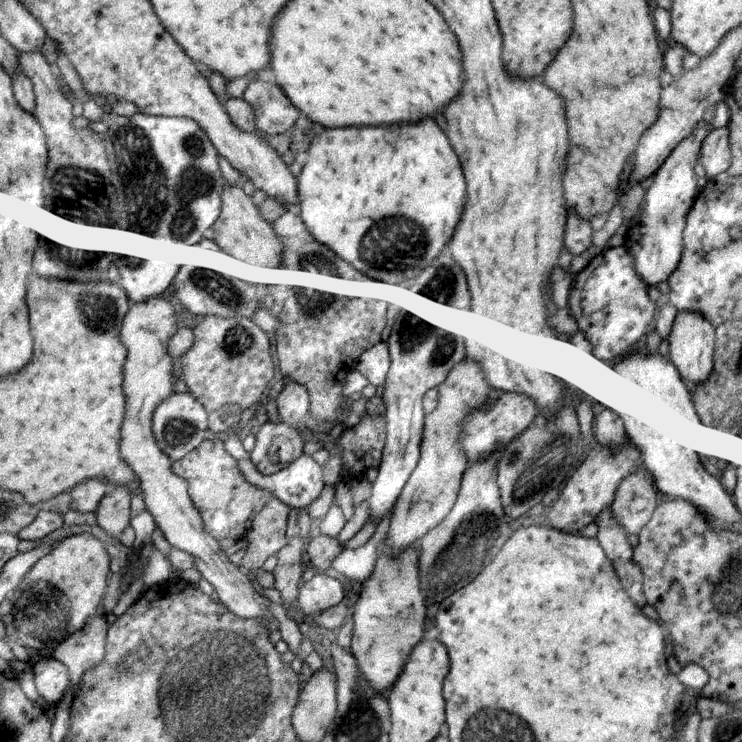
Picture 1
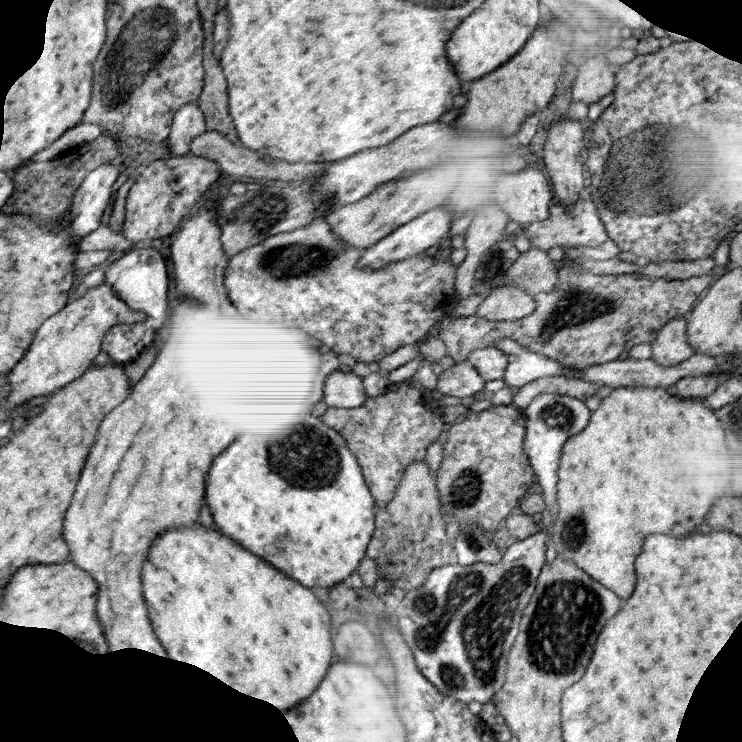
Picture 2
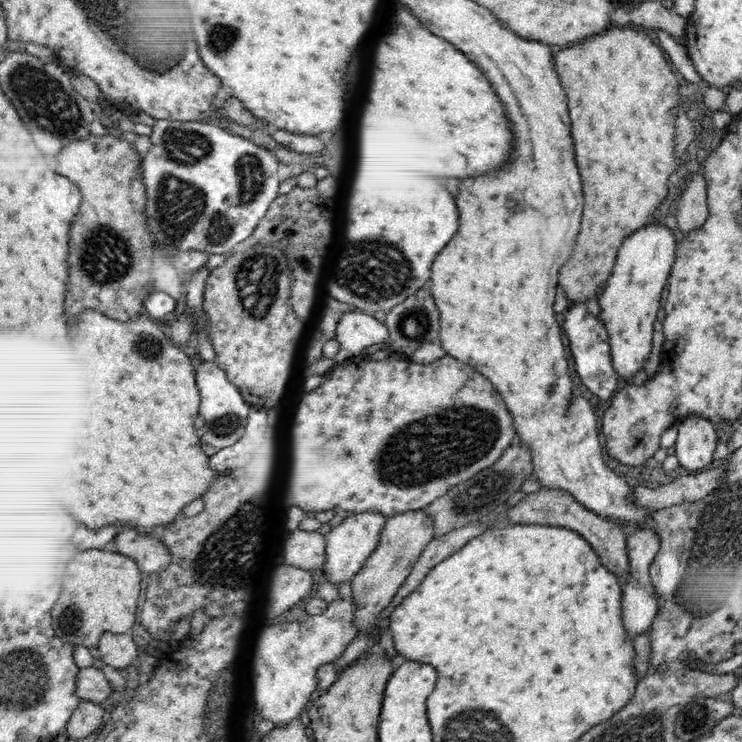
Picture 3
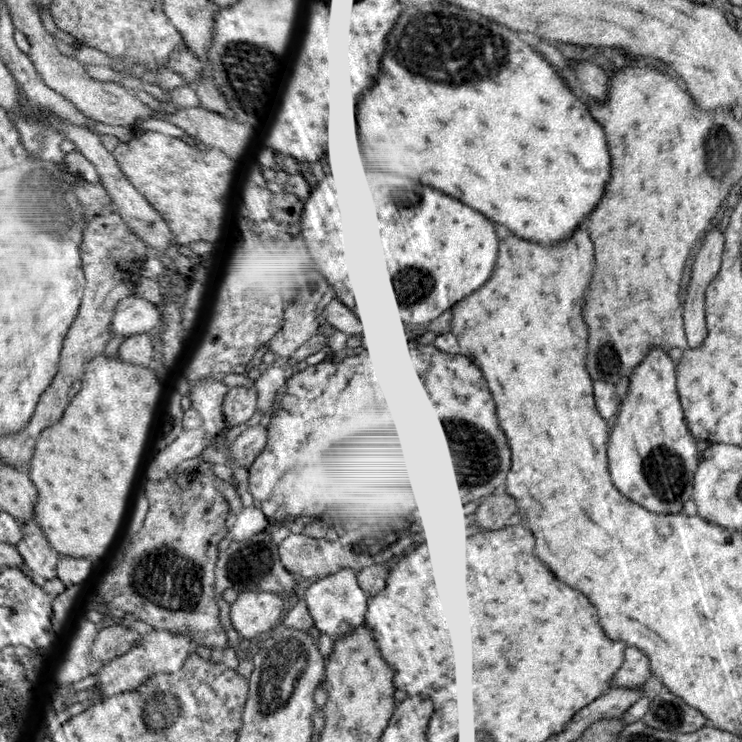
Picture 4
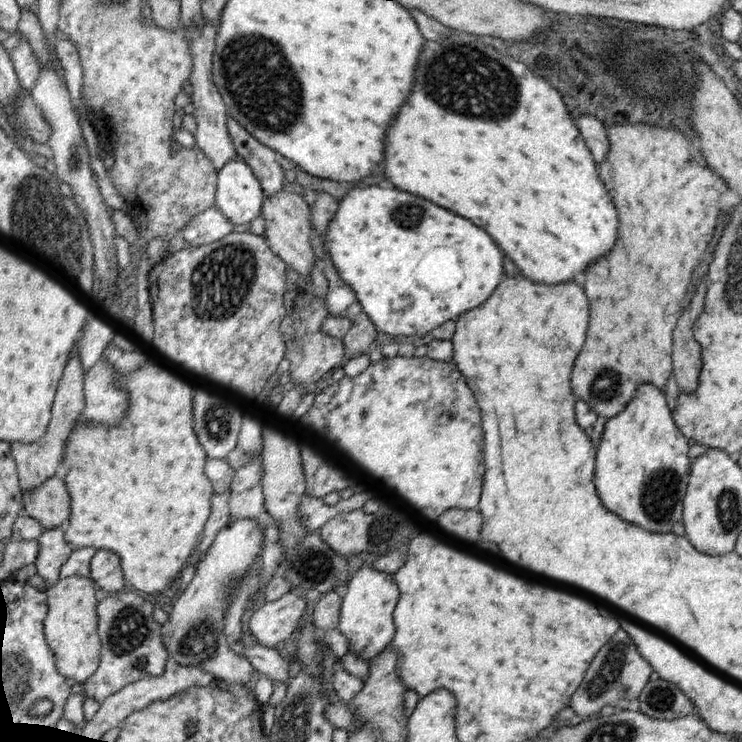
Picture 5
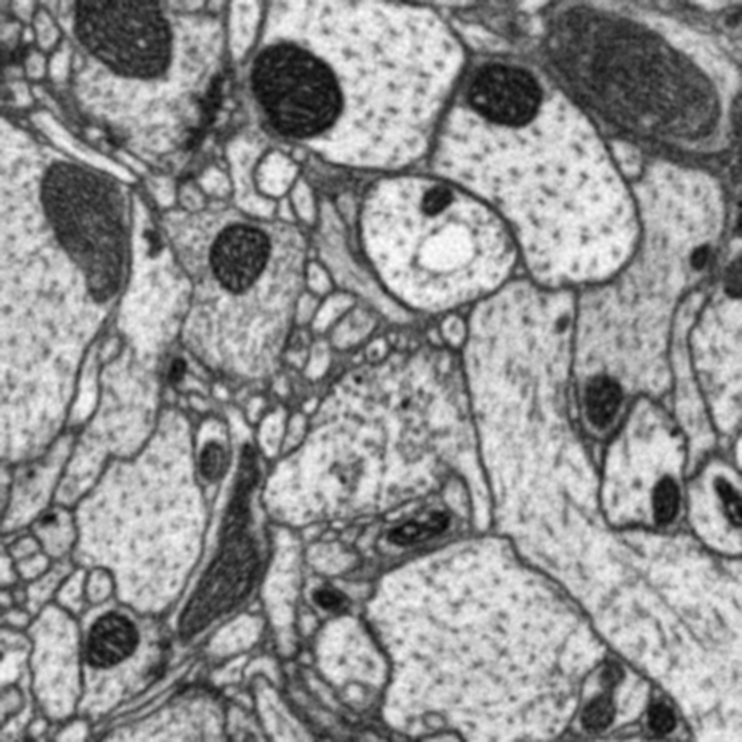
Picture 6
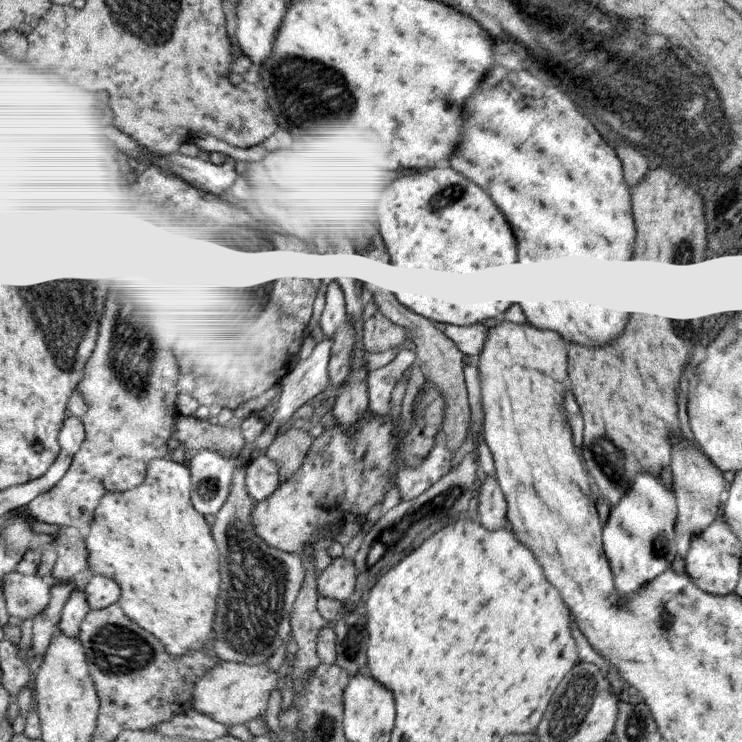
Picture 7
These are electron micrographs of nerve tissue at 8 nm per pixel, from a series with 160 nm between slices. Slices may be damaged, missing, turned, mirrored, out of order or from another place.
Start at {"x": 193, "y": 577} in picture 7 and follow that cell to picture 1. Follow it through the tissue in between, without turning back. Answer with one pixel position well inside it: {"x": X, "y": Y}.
{"x": 58, "y": 423}

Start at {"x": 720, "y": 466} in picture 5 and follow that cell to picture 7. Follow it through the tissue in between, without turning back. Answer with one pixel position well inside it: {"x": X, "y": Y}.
{"x": 712, "y": 560}

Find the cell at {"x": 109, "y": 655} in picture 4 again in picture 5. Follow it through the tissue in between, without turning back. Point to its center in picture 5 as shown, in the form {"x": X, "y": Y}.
{"x": 194, "y": 634}

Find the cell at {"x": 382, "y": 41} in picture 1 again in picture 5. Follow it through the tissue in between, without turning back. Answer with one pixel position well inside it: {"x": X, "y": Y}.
{"x": 481, "y": 135}

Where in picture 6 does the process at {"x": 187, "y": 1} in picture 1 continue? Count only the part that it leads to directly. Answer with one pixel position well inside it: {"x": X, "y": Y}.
{"x": 391, "y": 65}

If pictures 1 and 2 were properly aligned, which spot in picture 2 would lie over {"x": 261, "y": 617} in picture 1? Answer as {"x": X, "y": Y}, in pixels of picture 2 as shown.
{"x": 579, "y": 210}

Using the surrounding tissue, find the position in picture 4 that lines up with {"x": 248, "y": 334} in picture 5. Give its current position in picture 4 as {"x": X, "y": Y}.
{"x": 236, "y": 300}

